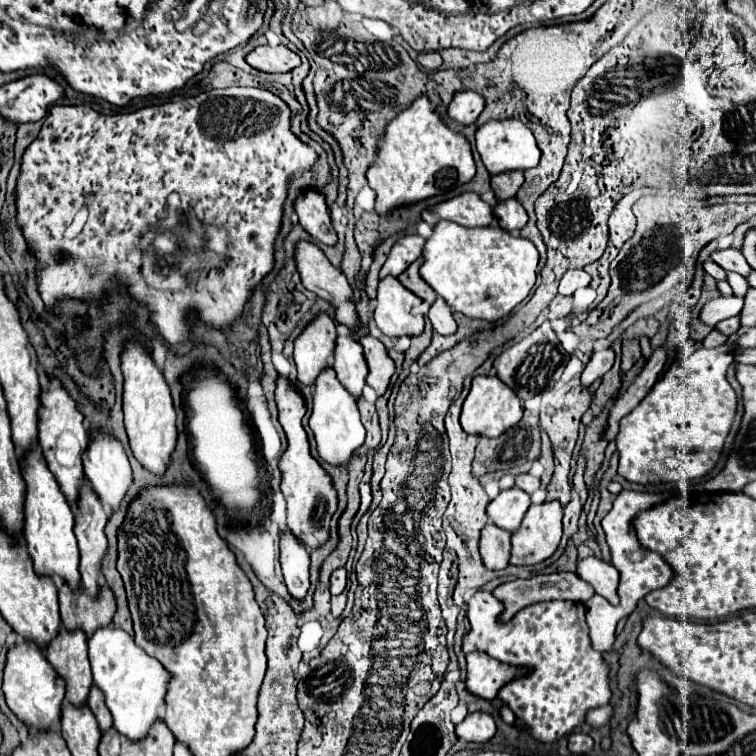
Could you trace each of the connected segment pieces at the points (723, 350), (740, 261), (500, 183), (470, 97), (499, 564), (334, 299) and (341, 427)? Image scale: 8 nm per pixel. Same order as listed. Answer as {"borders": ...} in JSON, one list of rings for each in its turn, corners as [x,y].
{"borders":[[[[727,344],[711,350],[699,348],[685,360],[673,364],[639,406],[621,418],[615,442],[619,450],[619,474],[623,478],[637,482],[639,470],[653,468],[665,482],[677,482],[703,478],[717,466],[719,460],[697,460],[697,464],[687,466],[679,456],[721,456],[737,412],[737,394],[725,378],[733,362],[731,352]]],[[[735,248],[717,250],[717,252],[711,254],[711,260],[715,260],[727,272],[737,272],[741,276],[749,276],[749,272],[751,272],[751,266],[747,264],[747,260],[741,254],[741,250],[735,250]]],[[[519,170],[503,172],[503,174],[497,174],[497,176],[491,178],[491,186],[493,186],[497,202],[515,198],[517,190],[521,188],[521,184],[523,184],[523,172],[519,172]]],[[[465,90],[465,92],[459,92],[455,94],[455,98],[451,100],[449,104],[449,118],[463,124],[463,126],[471,126],[477,122],[481,110],[485,106],[485,100],[483,96],[479,96],[477,92],[471,92],[471,90]]],[[[487,524],[481,532],[479,552],[483,564],[491,570],[503,570],[509,564],[509,550],[511,550],[511,532],[497,528],[495,524]]],[[[299,242],[297,244],[297,270],[299,270],[303,286],[307,290],[315,292],[319,298],[323,298],[323,300],[327,300],[329,304],[335,306],[337,324],[341,324],[349,330],[355,330],[359,326],[359,314],[355,312],[355,300],[353,300],[353,286],[347,282],[343,272],[339,268],[335,268],[325,258],[325,254],[315,244],[309,244],[309,242]]],[[[333,368],[323,370],[319,374],[319,378],[315,380],[313,412],[311,412],[311,418],[309,418],[309,426],[315,434],[319,456],[325,462],[329,462],[331,466],[347,466],[351,462],[351,456],[365,442],[365,428],[359,420],[359,410],[357,410],[355,398],[339,384]]]]}

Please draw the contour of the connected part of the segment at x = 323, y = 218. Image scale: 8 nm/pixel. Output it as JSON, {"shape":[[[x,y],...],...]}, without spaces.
{"shape":[[[307,190],[295,202],[295,212],[299,216],[299,224],[319,242],[327,246],[337,244],[337,234],[331,226],[329,208],[325,204],[325,196],[317,190]]]}

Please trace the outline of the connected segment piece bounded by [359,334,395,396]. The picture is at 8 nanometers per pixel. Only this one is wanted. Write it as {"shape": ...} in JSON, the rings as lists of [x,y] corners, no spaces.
{"shape":[[[367,334],[367,336],[359,338],[359,344],[363,346],[365,360],[369,364],[367,384],[371,388],[375,388],[375,392],[381,396],[387,390],[389,380],[391,380],[391,376],[395,372],[395,362],[389,358],[387,348],[383,346],[383,342],[379,338]]]}

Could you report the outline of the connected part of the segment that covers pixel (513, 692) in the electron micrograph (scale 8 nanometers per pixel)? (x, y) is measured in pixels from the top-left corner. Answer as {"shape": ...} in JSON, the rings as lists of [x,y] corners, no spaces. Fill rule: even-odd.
{"shape":[[[479,590],[467,602],[471,628],[461,640],[461,650],[467,654],[465,686],[473,696],[483,700],[497,696],[525,724],[529,736],[541,742],[555,742],[567,736],[585,722],[589,710],[611,702],[609,666],[591,644],[581,602],[551,600],[533,604],[519,610],[507,624],[499,624],[493,618],[493,598],[491,592]],[[511,666],[523,668],[527,674],[515,678],[517,670]]]}

